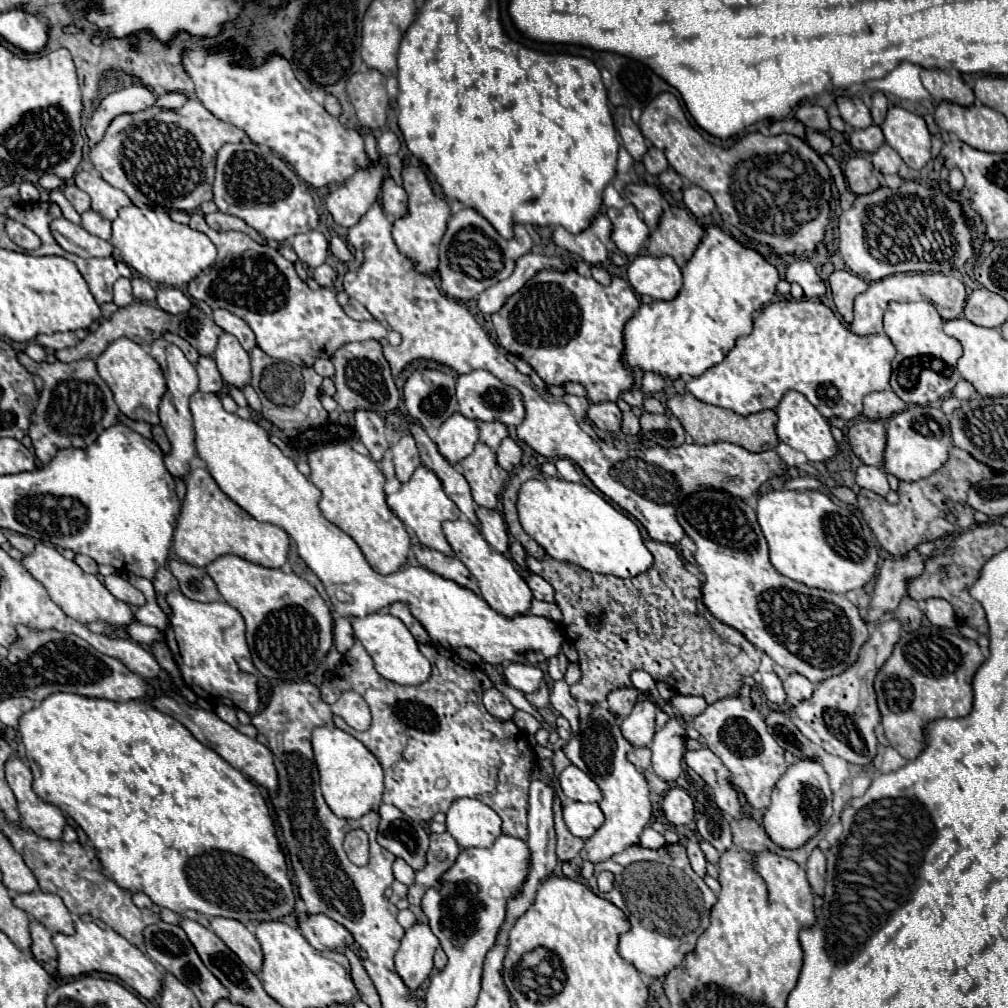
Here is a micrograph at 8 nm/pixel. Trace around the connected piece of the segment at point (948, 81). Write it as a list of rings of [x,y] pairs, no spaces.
[[[922,69],[922,83],[936,105],[942,101],[950,101],[966,109],[974,105],[974,91],[962,81],[958,73],[948,73],[940,69]]]

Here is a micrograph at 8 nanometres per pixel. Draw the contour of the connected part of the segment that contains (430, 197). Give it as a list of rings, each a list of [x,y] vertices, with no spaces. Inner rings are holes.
[[[406,163],[402,177],[404,177],[404,189],[408,193],[408,215],[404,219],[394,221],[392,235],[394,235],[396,247],[402,255],[406,255],[414,263],[416,273],[422,273],[422,275],[438,273],[438,243],[446,231],[450,209],[444,199],[438,199],[432,193],[432,187],[428,185],[426,175],[418,167],[412,167],[410,163]]]

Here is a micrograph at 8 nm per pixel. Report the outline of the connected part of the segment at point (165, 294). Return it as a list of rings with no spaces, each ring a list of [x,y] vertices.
[[[158,287],[158,297],[156,297],[156,303],[160,309],[172,313],[172,315],[180,315],[184,311],[188,311],[188,307],[192,307],[190,299],[176,287]]]

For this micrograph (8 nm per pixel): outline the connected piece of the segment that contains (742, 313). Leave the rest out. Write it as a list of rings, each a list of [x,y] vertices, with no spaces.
[[[710,227],[710,229],[706,231],[702,243],[698,245],[698,249],[696,249],[696,253],[692,255],[692,259],[684,265],[682,273],[684,273],[684,287],[682,287],[682,291],[676,295],[676,299],[672,299],[672,301],[652,301],[650,305],[640,305],[640,309],[636,311],[636,315],[624,325],[624,363],[626,363],[626,367],[658,373],[658,375],[662,375],[662,377],[668,379],[668,381],[676,381],[676,379],[680,379],[680,377],[698,377],[698,375],[702,375],[706,369],[710,369],[712,365],[720,363],[720,361],[726,357],[726,353],[734,347],[734,343],[736,343],[738,337],[750,335],[750,331],[752,331],[752,313],[754,313],[756,309],[762,309],[764,305],[768,305],[768,303],[772,301],[772,297],[774,297],[774,293],[776,293],[776,285],[778,285],[778,281],[780,281],[778,271],[776,271],[762,255],[758,255],[756,251],[750,251],[750,249],[742,247],[734,237],[722,233],[718,227]]]

